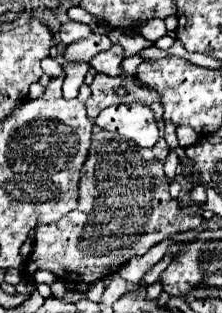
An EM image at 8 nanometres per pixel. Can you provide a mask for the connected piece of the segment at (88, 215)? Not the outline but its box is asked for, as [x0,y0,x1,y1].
[23,74,203,284]

